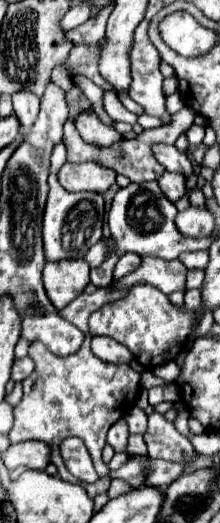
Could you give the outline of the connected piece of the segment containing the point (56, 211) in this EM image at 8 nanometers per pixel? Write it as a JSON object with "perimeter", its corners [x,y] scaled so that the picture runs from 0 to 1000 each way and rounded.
{"perimeter":[[[286,272],[259,275],[227,302],[227,367],[200,402],[191,447],[200,447],[200,482],[209,497],[264,501],[300,493],[382,493],[400,474],[464,455],[464,421],[473,421],[473,379],[445,367],[309,367],[273,356],[259,331],[300,310],[300,281]]]}

